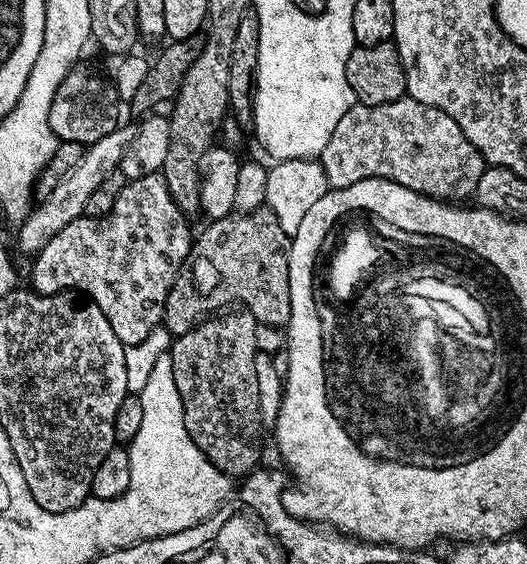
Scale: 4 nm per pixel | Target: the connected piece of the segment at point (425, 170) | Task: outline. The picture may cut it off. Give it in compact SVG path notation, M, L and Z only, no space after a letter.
M407 96L397 102L377 106L352 106L350 112L346 112L346 116L338 120L338 128L334 128L334 136L330 136L318 161L333 190L346 188L363 178L392 178L414 192L441 200L471 199L478 188L478 180L482 180L482 172L486 169L484 157L478 152L478 148L474 148L474 144L470 144L462 128L454 124L451 116L430 104L422 104Z

